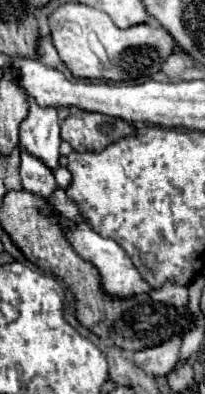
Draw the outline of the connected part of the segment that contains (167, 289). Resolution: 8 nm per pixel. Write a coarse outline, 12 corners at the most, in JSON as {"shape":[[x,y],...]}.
{"shape":[[167,280],[163,288],[151,290],[155,302],[183,308],[187,304],[187,286]]}

